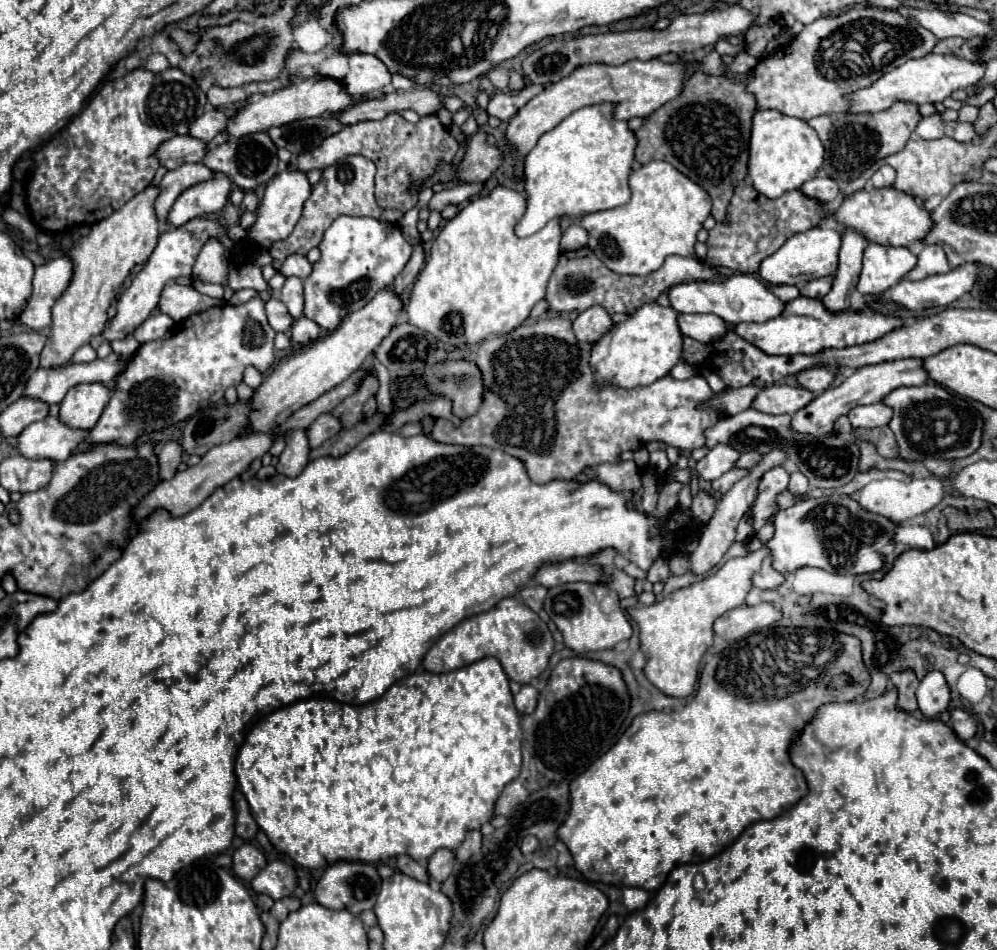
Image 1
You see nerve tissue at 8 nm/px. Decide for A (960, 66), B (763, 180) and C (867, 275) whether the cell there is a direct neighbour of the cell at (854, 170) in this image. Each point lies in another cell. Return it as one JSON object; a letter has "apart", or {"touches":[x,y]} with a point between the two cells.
{"A":{"touches":[885,109]},"B":{"touches":[823,158]},"C":"apart"}

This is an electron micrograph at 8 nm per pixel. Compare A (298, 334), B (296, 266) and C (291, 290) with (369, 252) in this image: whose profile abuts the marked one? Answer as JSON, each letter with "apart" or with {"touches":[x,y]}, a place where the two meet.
{"A":{"touches":[314,321]},"B":{"touches":[310,272]},"C":{"touches":[304,297]}}

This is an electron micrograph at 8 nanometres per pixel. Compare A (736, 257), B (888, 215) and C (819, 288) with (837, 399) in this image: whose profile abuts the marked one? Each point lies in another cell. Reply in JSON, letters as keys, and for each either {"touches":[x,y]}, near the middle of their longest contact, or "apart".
{"A":"apart","B":"apart","C":"apart"}

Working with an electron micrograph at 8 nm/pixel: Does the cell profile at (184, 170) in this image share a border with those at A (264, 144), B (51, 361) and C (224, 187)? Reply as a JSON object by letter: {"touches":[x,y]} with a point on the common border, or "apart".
{"A":{"touches":[206,166]},"B":{"touches":[154,208]},"C":{"touches":[182,192]}}

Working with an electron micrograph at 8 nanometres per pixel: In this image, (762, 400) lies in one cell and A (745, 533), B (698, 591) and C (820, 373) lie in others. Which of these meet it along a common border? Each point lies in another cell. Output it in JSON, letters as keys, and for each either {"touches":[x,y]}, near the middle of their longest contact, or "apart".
{"A":"apart","B":"apart","C":{"touches":[807,389]}}

